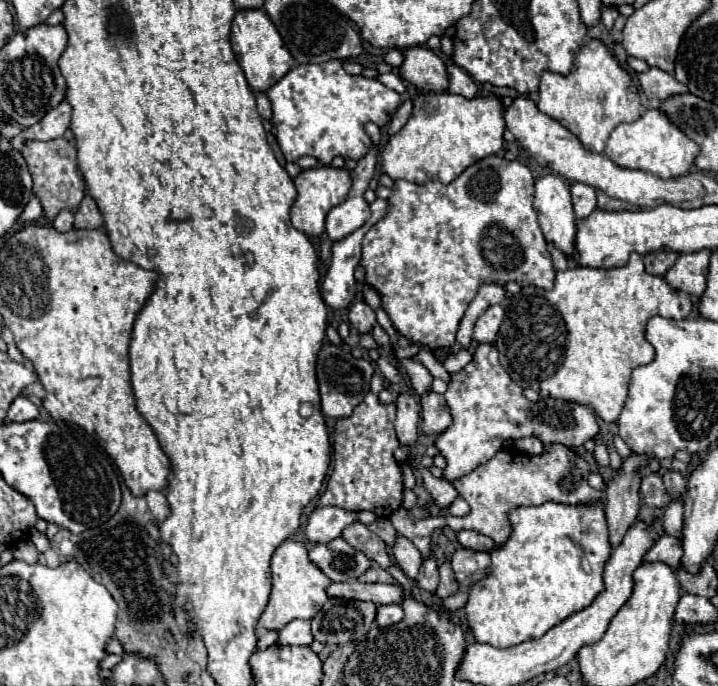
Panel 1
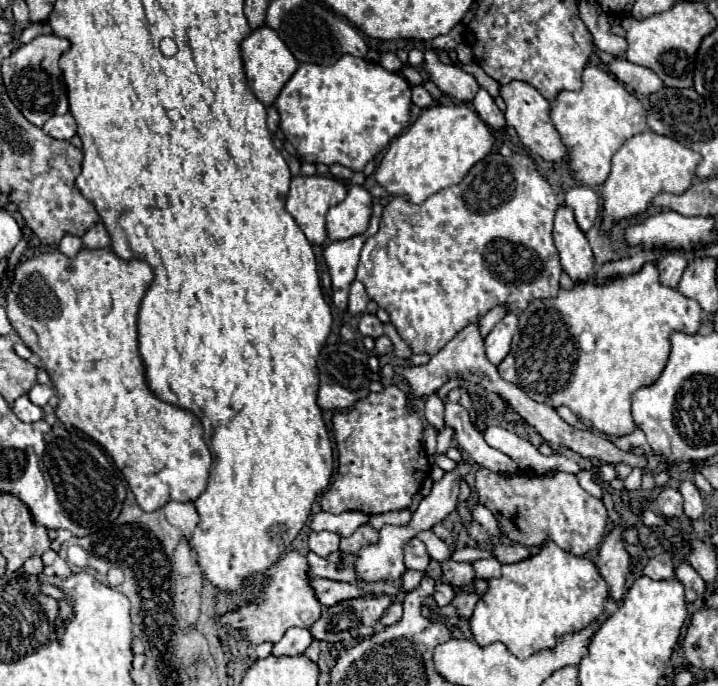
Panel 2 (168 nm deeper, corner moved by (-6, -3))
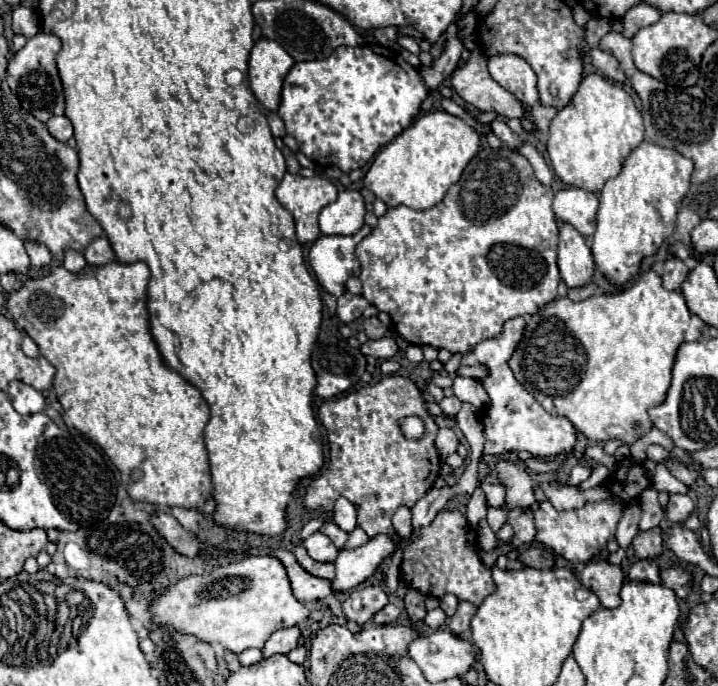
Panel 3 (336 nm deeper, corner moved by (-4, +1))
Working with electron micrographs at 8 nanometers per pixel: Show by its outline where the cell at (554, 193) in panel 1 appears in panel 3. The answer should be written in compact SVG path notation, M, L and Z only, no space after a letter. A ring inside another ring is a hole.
M560 225L560 243L558 243L558 269L560 277L568 287L580 287L592 281L594 259L584 237L570 225Z

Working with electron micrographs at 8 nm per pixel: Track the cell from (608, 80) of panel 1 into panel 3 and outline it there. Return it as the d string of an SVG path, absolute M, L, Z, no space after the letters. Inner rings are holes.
M590 73L582 79L576 95L564 105L548 129L548 155L556 175L572 187L598 193L602 185L616 177L624 157L644 141L642 115L634 99L620 85Z

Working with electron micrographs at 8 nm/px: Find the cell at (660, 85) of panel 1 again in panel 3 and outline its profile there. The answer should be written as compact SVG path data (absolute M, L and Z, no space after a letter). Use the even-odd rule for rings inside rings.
M592 49L590 55L592 55L592 65L596 69L600 69L604 77L608 77L612 81L618 81L618 83L626 83L628 77L626 77L626 73L622 73L622 67L618 65L616 57L612 57L612 55L608 55L600 49Z

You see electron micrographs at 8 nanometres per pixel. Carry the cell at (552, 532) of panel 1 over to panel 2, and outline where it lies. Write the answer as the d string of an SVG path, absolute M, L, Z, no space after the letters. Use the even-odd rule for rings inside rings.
M552 541L528 561L502 565L502 577L490 579L488 583L488 593L478 601L470 617L474 641L480 647L500 641L518 659L554 649L562 635L590 627L606 611L608 585L594 561L570 555L552 545Z

